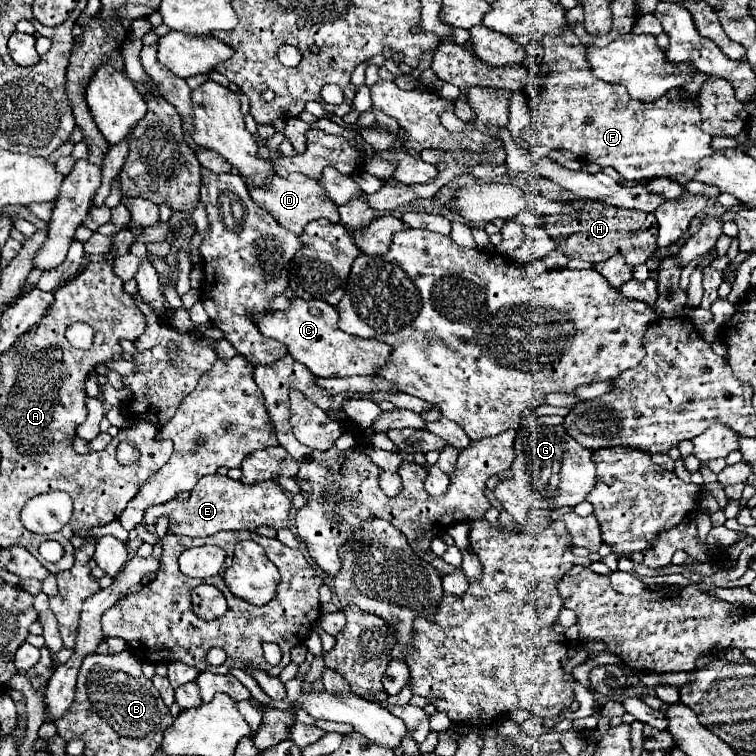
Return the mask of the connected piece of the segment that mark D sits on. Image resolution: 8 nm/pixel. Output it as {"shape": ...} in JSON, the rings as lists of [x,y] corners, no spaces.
{"shape":[[[291,173],[285,179],[275,175],[269,183],[269,189],[259,189],[251,183],[247,183],[247,187],[249,195],[259,207],[269,211],[277,223],[281,223],[283,227],[287,227],[297,235],[301,235],[305,225],[315,219],[329,219],[331,223],[339,223],[339,207],[329,199],[329,195],[325,195],[325,187],[321,187],[317,179],[309,179],[301,173]]]}

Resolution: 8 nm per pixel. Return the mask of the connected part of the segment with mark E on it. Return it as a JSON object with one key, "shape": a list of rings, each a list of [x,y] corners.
{"shape":[[[205,475],[199,479],[199,483],[193,487],[191,497],[185,501],[173,499],[169,503],[149,507],[145,511],[145,523],[155,525],[161,515],[169,515],[169,531],[175,535],[187,535],[187,537],[207,537],[219,531],[235,531],[235,529],[247,529],[253,531],[259,525],[269,525],[275,529],[289,525],[289,509],[291,499],[285,495],[285,491],[275,481],[265,481],[257,485],[243,485],[239,481],[229,479],[227,475]]]}

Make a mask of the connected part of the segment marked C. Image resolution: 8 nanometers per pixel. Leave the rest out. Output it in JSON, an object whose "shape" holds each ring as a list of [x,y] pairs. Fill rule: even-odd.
{"shape":[[[293,297],[291,305],[293,307],[289,311],[271,311],[269,315],[257,315],[255,323],[265,337],[273,337],[273,339],[285,343],[289,355],[295,361],[303,363],[315,377],[353,377],[353,375],[371,375],[373,377],[373,375],[377,375],[377,371],[381,371],[381,367],[385,367],[389,363],[389,355],[393,353],[391,347],[377,339],[365,339],[365,337],[357,337],[357,335],[349,335],[349,333],[341,331],[339,313],[329,303],[319,301],[319,299],[305,301],[305,299]]]}

